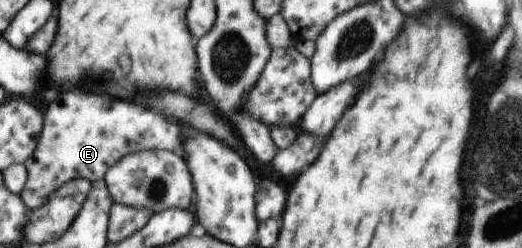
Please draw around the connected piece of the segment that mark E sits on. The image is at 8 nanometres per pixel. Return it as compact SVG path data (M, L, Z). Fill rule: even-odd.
M80 90L62 92L50 101L44 113L43 128L34 153L25 161L28 179L21 198L28 208L42 207L49 197L70 180L84 178L95 182L102 180L105 173L125 155L142 150L168 150L178 154L180 151L180 129L172 120L150 108L117 100L104 95L80 93Z

